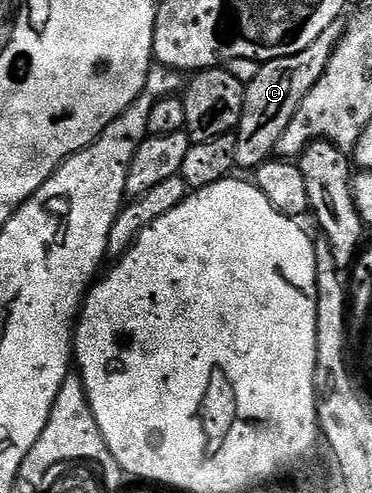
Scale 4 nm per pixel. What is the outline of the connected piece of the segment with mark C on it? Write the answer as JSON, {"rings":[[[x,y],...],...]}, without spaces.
{"rings":[[[344,20],[331,23],[315,43],[310,43],[299,55],[287,55],[274,61],[267,61],[261,65],[259,75],[251,79],[245,85],[245,102],[243,103],[243,115],[241,124],[235,132],[235,163],[237,169],[252,171],[257,169],[263,162],[270,160],[276,154],[279,135],[287,131],[287,123],[299,111],[299,103],[319,83],[319,79],[327,71],[327,63],[331,55],[340,45],[347,28]]]}

